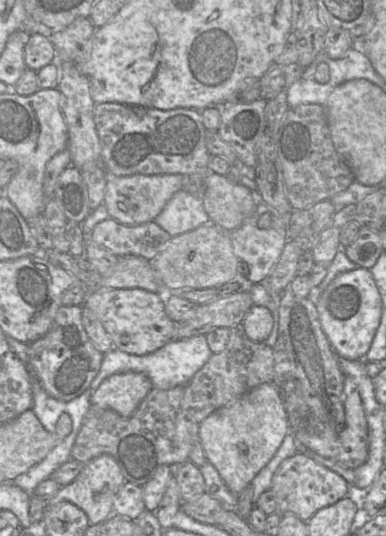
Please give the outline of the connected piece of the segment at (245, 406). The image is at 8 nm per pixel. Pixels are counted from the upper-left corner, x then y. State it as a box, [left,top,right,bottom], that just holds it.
[199,383,289,494]

